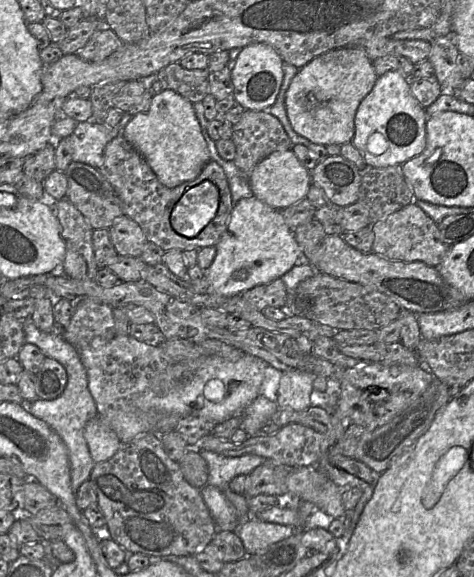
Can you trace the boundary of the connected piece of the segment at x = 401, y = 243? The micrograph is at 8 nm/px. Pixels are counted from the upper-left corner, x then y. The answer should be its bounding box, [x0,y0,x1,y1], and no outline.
[372,202,450,267]

